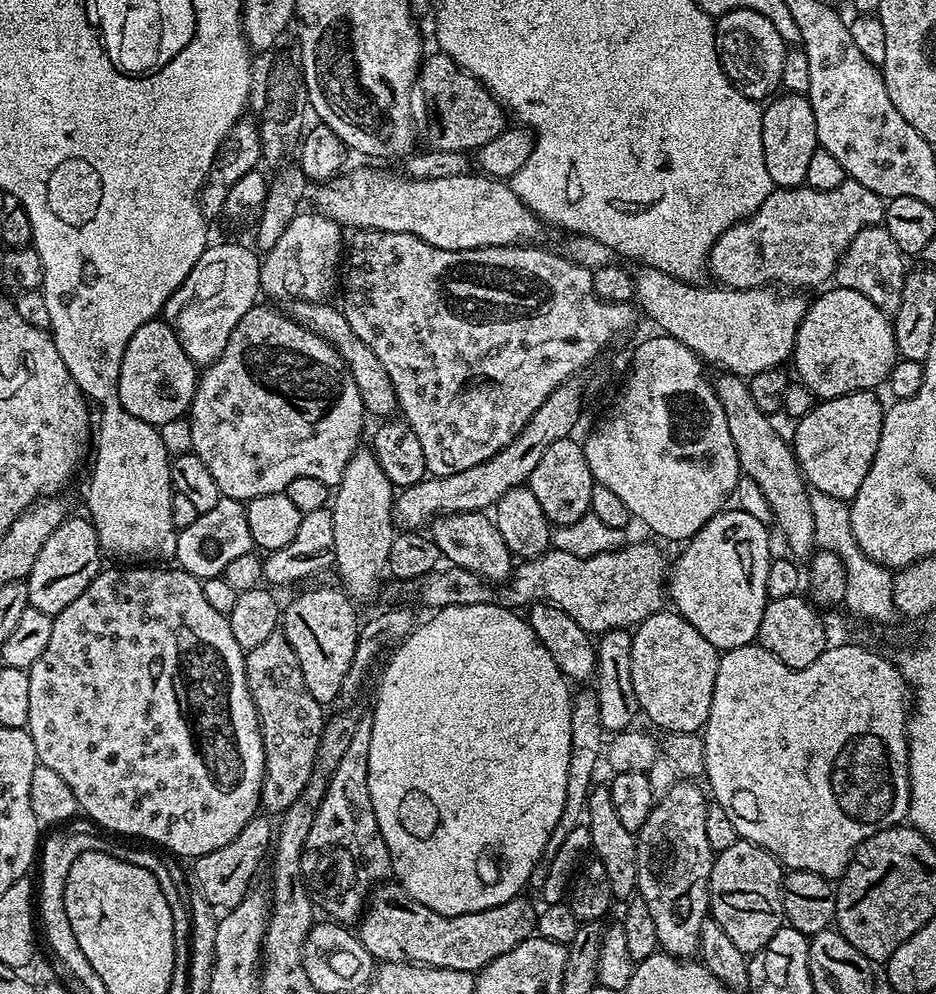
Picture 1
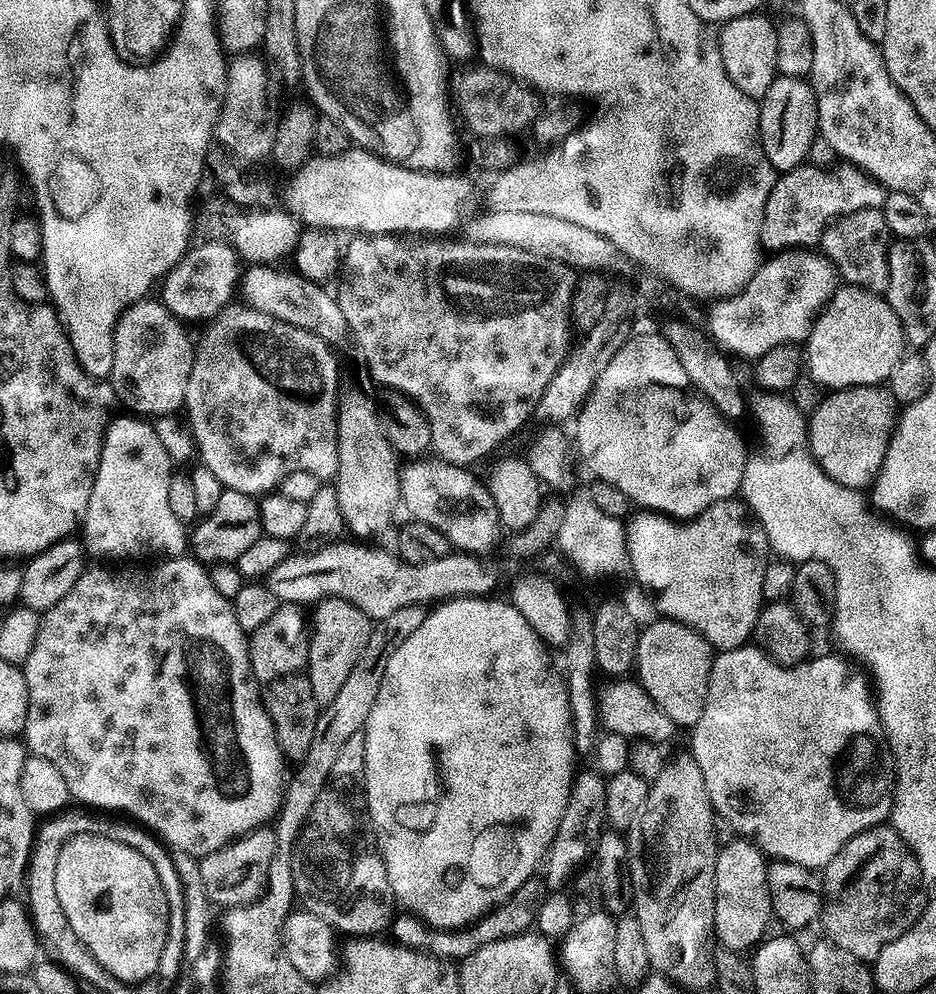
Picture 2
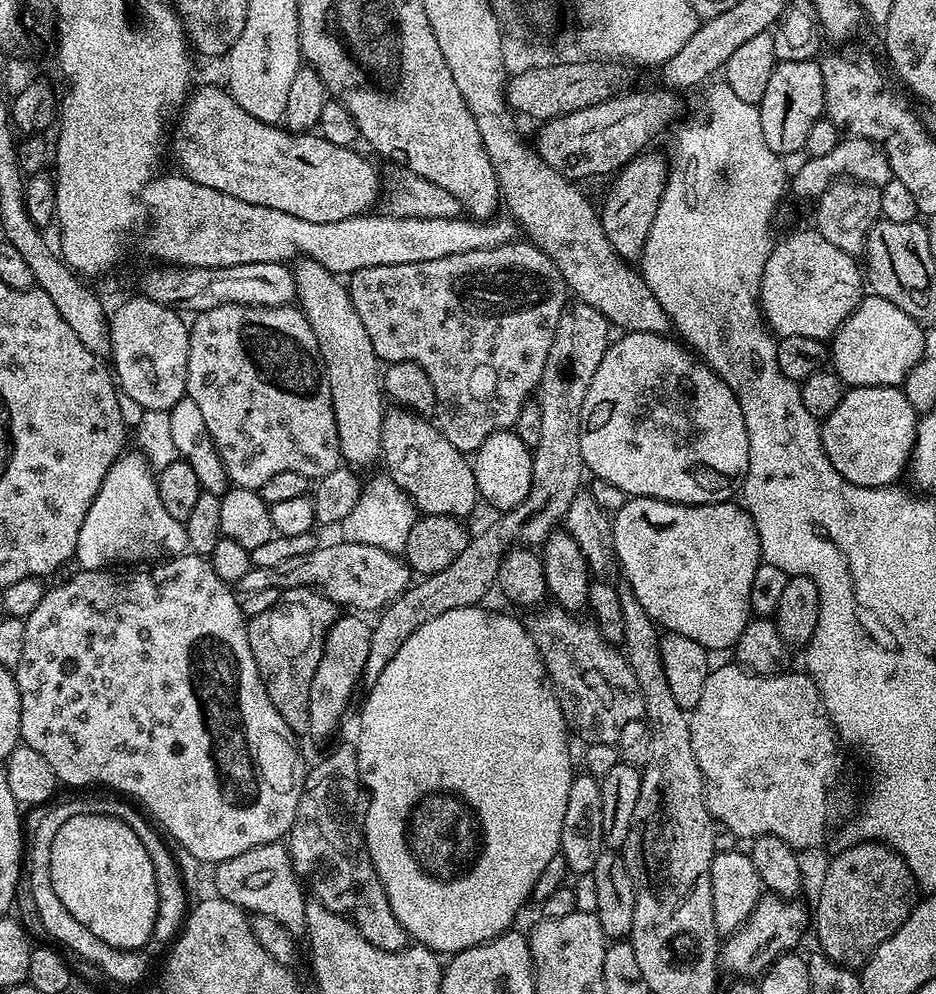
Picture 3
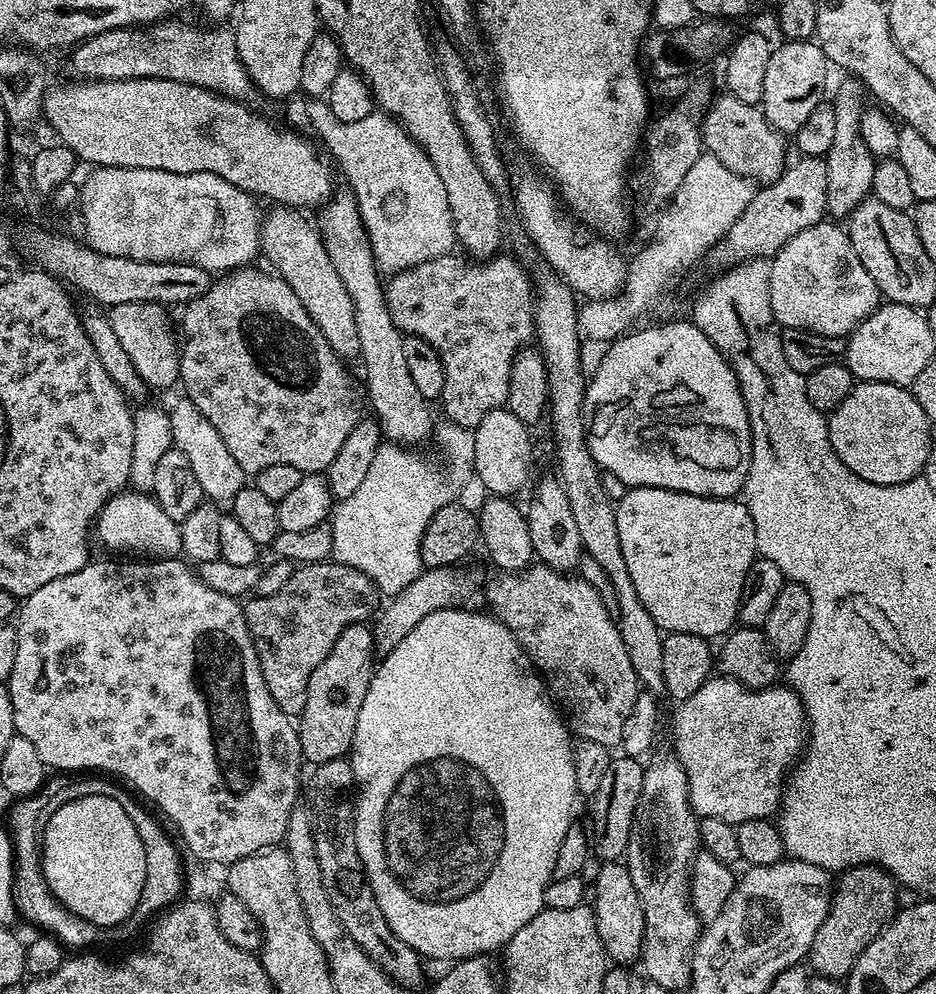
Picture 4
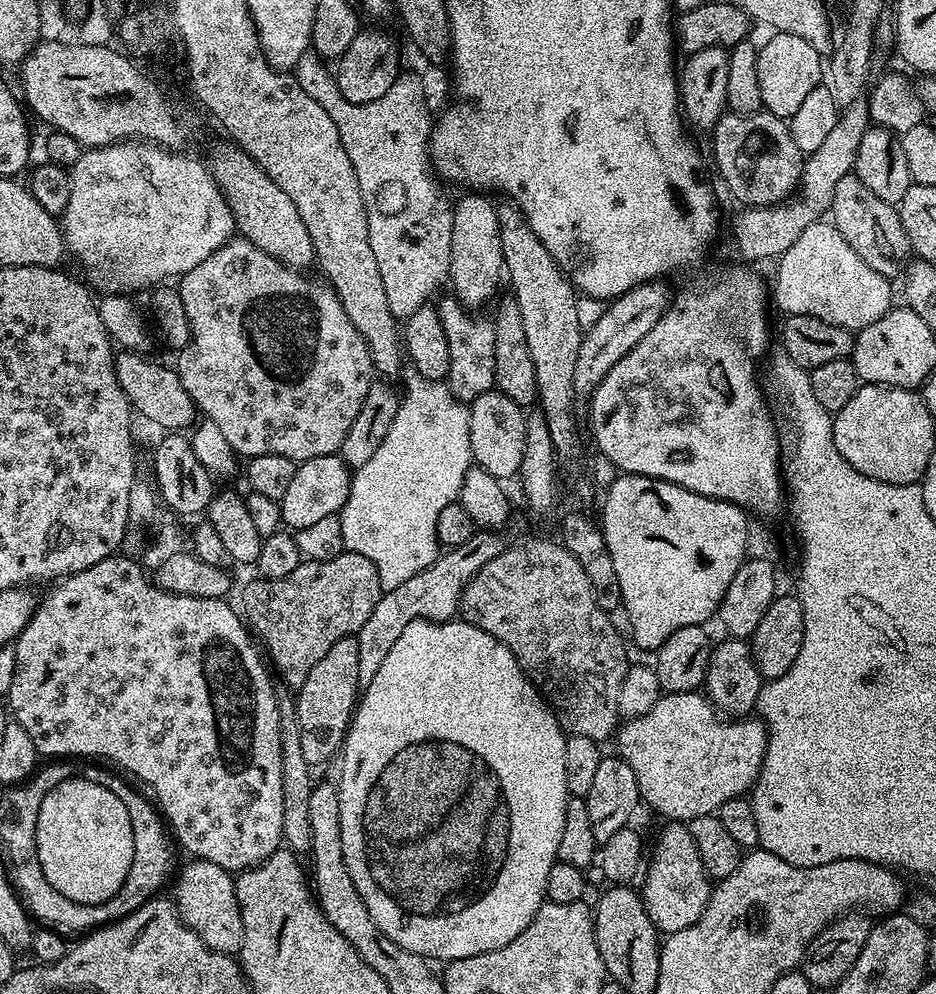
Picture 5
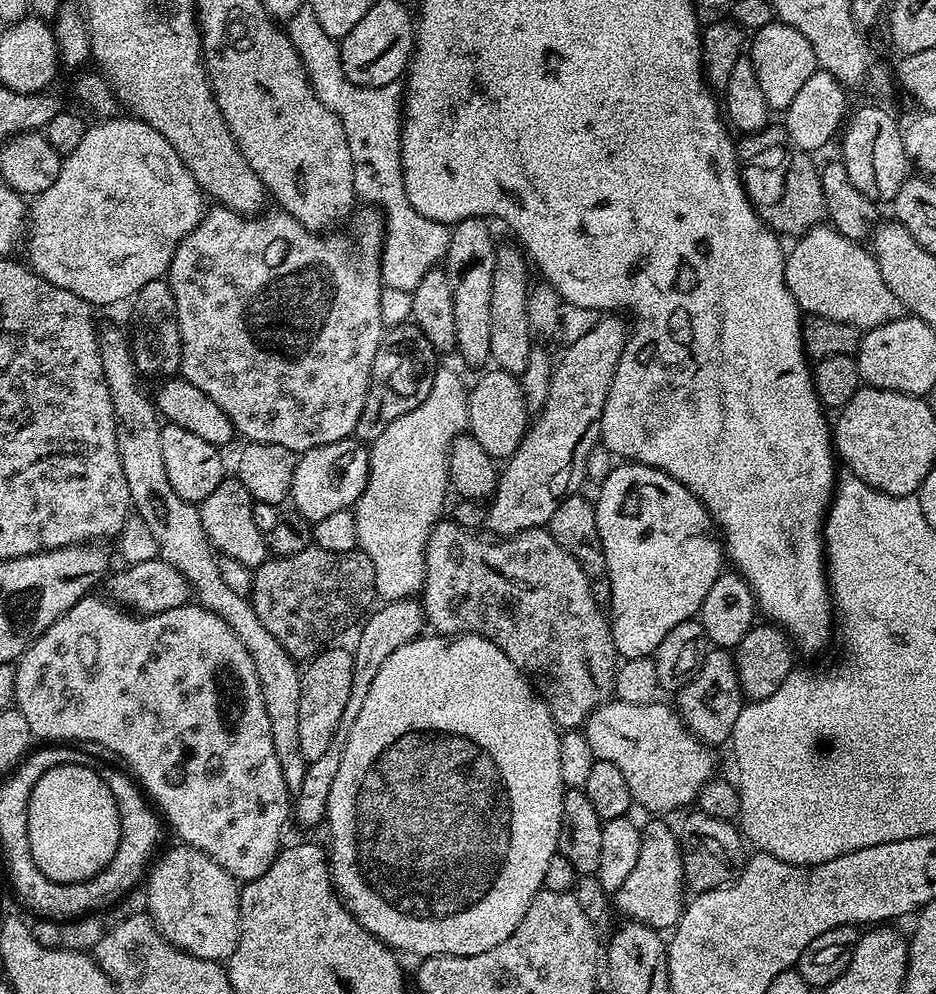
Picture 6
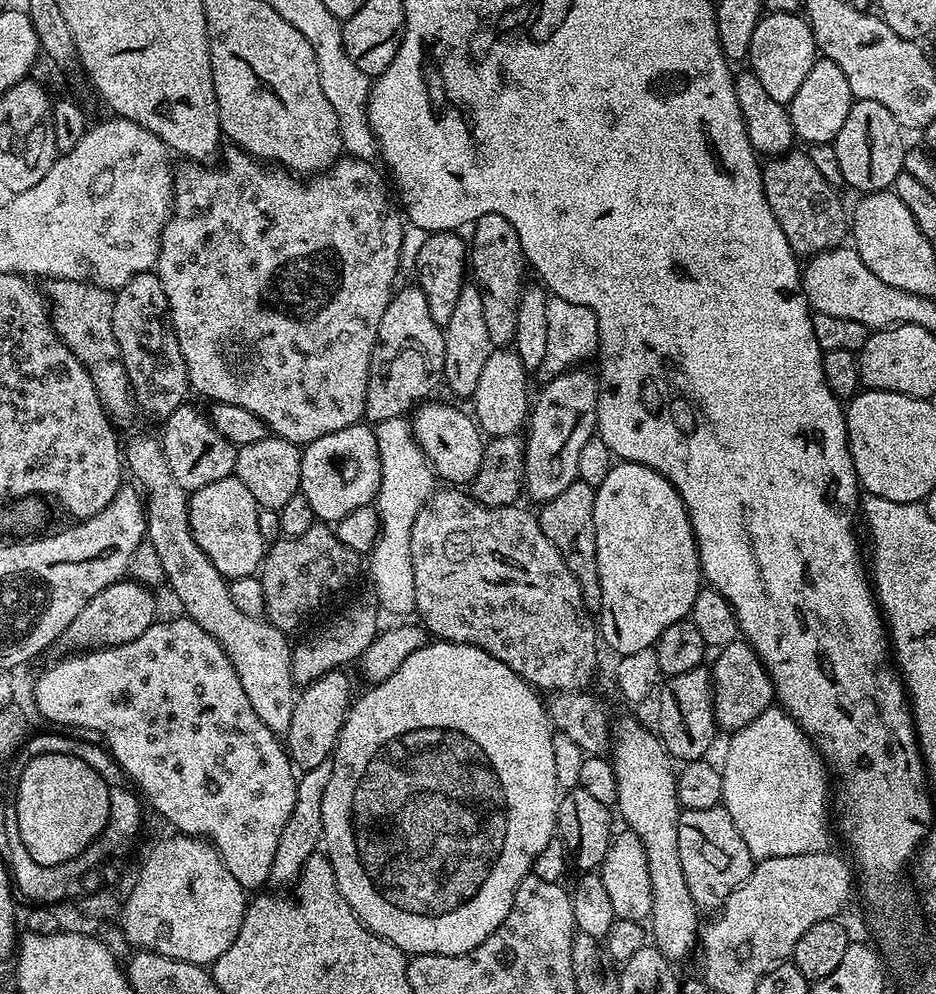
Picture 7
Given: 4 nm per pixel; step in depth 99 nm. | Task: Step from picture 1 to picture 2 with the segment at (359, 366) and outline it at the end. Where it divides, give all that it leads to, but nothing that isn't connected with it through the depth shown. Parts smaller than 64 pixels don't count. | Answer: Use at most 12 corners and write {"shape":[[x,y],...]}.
{"shape":[[252,264],[247,307],[325,344],[346,336],[335,295],[296,270]]}

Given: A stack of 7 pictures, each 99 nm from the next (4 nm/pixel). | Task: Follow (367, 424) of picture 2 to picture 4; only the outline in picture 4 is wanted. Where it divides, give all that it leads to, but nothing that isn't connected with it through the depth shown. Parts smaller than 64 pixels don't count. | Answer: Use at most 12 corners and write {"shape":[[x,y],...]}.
{"shape":[[276,206],[260,252],[341,360],[359,357],[353,303],[319,227]]}

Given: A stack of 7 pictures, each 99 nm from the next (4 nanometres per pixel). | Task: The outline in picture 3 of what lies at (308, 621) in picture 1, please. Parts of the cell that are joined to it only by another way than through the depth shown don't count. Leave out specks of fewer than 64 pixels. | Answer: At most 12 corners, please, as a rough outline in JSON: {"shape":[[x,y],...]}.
{"shape":[[344,614],[324,633],[307,735],[324,740],[361,687],[369,621]]}

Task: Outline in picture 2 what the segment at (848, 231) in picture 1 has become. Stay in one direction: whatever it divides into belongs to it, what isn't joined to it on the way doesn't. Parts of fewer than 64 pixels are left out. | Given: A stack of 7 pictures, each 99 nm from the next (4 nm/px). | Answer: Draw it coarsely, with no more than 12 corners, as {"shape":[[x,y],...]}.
{"shape":[[855,164],[777,175],[763,239],[811,249],[837,216],[883,209],[888,189]]}

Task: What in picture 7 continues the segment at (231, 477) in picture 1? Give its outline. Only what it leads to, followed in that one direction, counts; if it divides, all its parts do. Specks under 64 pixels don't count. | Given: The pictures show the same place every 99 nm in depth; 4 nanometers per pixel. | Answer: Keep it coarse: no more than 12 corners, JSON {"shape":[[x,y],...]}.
{"shape":[[184,162],[155,273],[188,383],[361,423],[405,217],[375,163]]}

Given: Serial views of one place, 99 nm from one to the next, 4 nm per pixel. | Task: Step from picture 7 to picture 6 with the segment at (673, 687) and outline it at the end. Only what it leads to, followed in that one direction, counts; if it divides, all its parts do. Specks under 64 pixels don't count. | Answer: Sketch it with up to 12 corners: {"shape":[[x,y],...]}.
{"shape":[[709,647],[674,696],[702,744],[727,745],[742,707],[736,657]]}

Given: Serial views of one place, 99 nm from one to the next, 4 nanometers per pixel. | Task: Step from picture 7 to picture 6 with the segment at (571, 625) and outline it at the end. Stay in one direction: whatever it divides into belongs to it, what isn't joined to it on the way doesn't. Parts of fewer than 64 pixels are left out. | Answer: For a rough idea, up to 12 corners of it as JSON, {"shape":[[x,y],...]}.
{"shape":[[547,527],[424,551],[424,619],[492,640],[552,721],[616,687],[605,609]]}

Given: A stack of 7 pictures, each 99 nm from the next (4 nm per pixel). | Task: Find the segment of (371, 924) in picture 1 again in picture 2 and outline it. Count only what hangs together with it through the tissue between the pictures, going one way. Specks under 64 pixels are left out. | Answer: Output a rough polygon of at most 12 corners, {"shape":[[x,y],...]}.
{"shape":[[531,876],[504,903],[459,930],[397,915],[395,943],[462,962],[529,931],[550,887]]}

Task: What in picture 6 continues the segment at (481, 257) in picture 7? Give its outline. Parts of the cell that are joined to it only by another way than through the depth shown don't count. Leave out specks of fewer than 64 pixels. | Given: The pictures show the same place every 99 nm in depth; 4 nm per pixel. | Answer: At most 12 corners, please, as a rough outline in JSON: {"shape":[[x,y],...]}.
{"shape":[[497,247],[490,360],[524,373],[534,347],[529,261]]}

